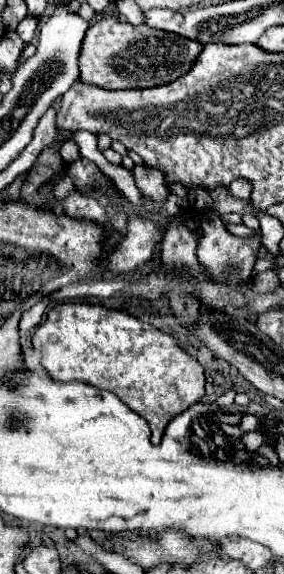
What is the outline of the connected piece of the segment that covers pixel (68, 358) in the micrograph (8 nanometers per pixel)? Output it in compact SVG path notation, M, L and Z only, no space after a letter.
M55 303L47 319L33 331L31 341L41 353L41 365L53 379L83 381L113 391L131 411L149 423L153 445L161 441L173 417L205 395L203 367L171 335L125 311L87 303Z

